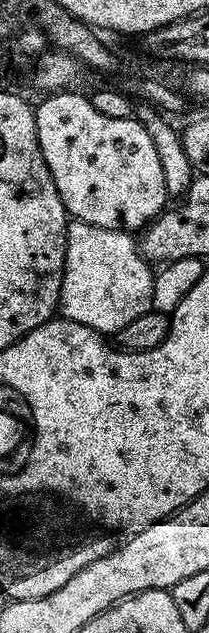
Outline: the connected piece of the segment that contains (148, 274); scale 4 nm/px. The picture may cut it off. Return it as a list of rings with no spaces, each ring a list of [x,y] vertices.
[[[70,221],[65,227],[65,271],[61,285],[61,301],[59,310],[64,317],[72,322],[83,324],[97,331],[102,336],[116,335],[131,320],[143,316],[153,309],[153,279],[154,271],[146,262],[134,235],[128,230],[112,230],[99,228],[95,224]]]

